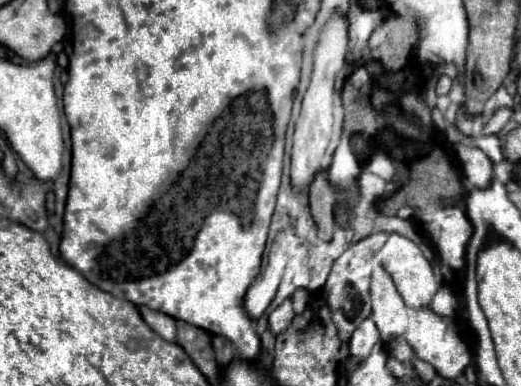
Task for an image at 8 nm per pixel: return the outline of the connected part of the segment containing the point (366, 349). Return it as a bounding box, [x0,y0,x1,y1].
[349,318,381,364]

